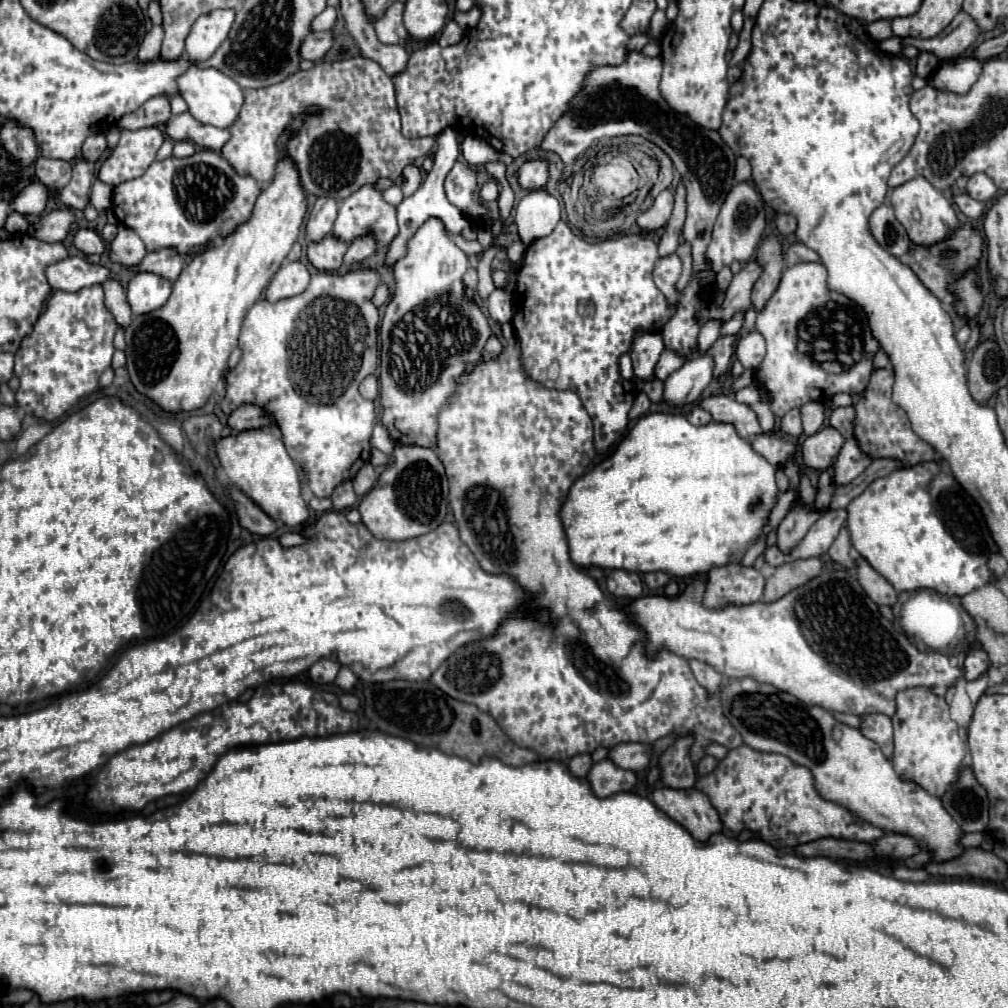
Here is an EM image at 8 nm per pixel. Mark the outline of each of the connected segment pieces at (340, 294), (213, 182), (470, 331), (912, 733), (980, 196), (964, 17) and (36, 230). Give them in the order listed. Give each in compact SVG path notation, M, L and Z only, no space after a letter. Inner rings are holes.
M373 269L349 271L347 275L333 275L333 273L323 273L321 271L321 273L317 273L317 275L311 277L311 283L309 283L307 291L301 293L301 295L297 295L297 297L283 299L283 301L277 301L277 303L269 303L265 299L257 301L251 307L251 311L247 313L245 323L243 323L243 331L241 331L241 337L239 337L239 347L243 351L243 357L237 363L237 367L231 369L227 373L227 377L225 377L225 381L227 381L227 393L225 393L225 399L221 403L223 413L229 415L239 405L251 403L251 405L261 407L267 415L271 415L275 419L279 431L281 431L281 439L283 439L283 443L285 443L291 459L301 469L301 475L305 479L305 485L309 487L309 491L315 497L329 497L337 485L341 485L345 479L353 479L357 475L357 471L369 461L369 451L371 451L369 439L371 439L371 431L373 431L373 425L375 425L375 405L373 405L373 401L361 397L359 391L357 391L357 387L359 387L359 383L367 375L373 375L375 369L377 369L377 323L379 323L379 311L371 303L371 297L373 297L373 293L375 293L375 289L377 289L379 283L381 283L381 279L379 279L379 275Z
M197 151L191 157L175 159L169 157L165 161L155 161L139 179L125 181L115 187L113 193L113 213L117 221L129 229L133 229L145 243L145 249L159 251L161 247L177 247L181 255L197 255L205 251L215 239L223 239L231 235L241 223L251 217L257 195L261 193L261 185L253 177L241 177L221 153L215 151Z
M429 219L413 235L407 245L407 255L397 261L395 273L395 293L385 307L381 319L381 405L383 405L383 425L389 429L391 437L399 445L421 445L435 449L437 437L437 415L443 403L455 389L457 377L463 369L471 369L481 361L481 351L491 335L491 327L477 305L471 305L463 297L463 273L469 267L467 255L449 239L445 227L439 219Z
M913 687L897 693L897 713L893 715L895 753L893 769L905 781L917 783L933 797L945 795L949 783L957 781L957 771L963 767L965 741L957 733L957 723L949 717L945 699L933 695L927 687Z
M977 173L973 177L969 177L969 183L967 183L967 195L971 195L973 199L977 201L991 201L995 199L999 193L997 185L993 183L993 179L989 179L985 173Z
M959 11L949 29L933 39L905 39L905 43L915 45L919 51L931 51L941 61L959 57L959 53L965 53L979 37L979 27L971 15L965 11Z
M55 209L49 211L45 215L41 215L33 225L29 225L29 235L47 241L47 243L55 243L55 241L63 241L71 229L71 225L75 223L75 213L73 209Z

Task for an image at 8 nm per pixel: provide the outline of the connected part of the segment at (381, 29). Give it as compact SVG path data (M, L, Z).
M393 3L383 17L375 19L375 31L381 43L403 45L407 41L407 29L403 27L403 3Z

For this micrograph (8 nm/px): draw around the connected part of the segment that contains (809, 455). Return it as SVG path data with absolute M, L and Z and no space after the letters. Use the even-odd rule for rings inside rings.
M823 427L815 435L809 435L801 443L801 465L817 471L825 471L833 465L839 449L843 447L843 435L833 427Z

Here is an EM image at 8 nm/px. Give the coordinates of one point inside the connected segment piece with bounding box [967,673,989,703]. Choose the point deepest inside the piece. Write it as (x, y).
(975, 688)

